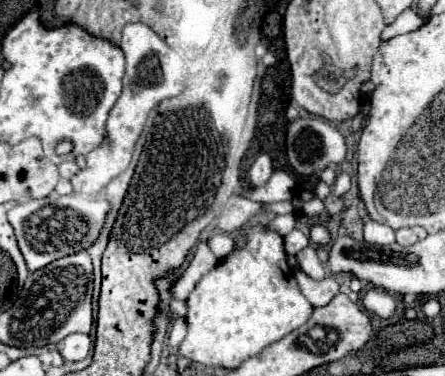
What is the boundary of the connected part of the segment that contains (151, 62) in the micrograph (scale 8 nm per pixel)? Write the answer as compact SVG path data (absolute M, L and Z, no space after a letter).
M142 22L126 24L122 30L122 42L120 48L126 56L126 76L124 76L124 88L120 98L116 100L114 108L110 110L106 132L108 132L108 144L102 144L90 156L86 158L88 164L84 170L80 170L76 176L72 176L72 188L74 192L82 194L96 194L102 190L112 178L122 174L134 152L134 144L146 124L148 112L158 106L160 100L172 98L184 90L184 68L182 60L172 52L172 48L148 26Z

